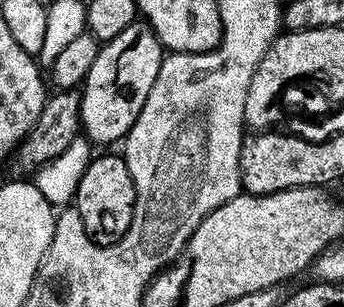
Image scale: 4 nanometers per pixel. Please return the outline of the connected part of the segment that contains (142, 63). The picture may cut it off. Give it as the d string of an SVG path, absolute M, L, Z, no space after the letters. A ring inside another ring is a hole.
M143 20L132 22L114 40L101 45L82 84L80 97L80 125L89 142L119 143L127 138L146 104L146 96L150 96L150 88L154 88L154 80L158 80L158 68L162 68L165 57L158 36Z

